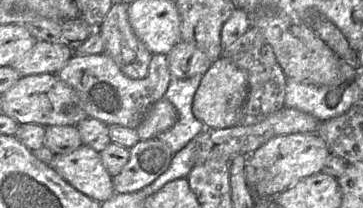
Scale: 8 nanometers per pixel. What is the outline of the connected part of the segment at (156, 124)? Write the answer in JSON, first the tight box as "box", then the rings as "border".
{"box":[136,97,176,140],"border":[[[163,97],[149,109],[136,131],[140,140],[148,140],[170,129],[176,121],[175,107]]]}

